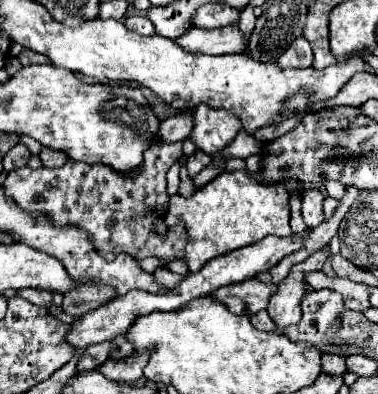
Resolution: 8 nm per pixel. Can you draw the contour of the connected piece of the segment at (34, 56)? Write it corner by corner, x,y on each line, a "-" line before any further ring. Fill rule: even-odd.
26,49
26,51
22,51
18,59
20,59
20,63
22,63
22,65
32,65
32,63
44,63
44,65
48,65
48,63
50,63
50,59
48,59
48,57
38,55
36,51
28,51
28,49

